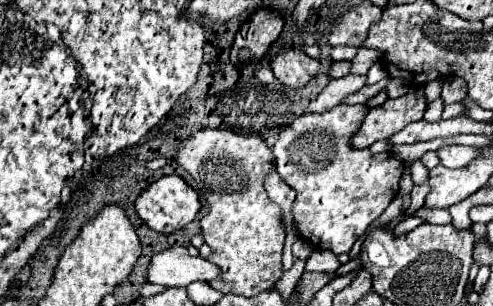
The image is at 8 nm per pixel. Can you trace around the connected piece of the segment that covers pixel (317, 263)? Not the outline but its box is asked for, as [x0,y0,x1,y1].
[305,250,339,274]

